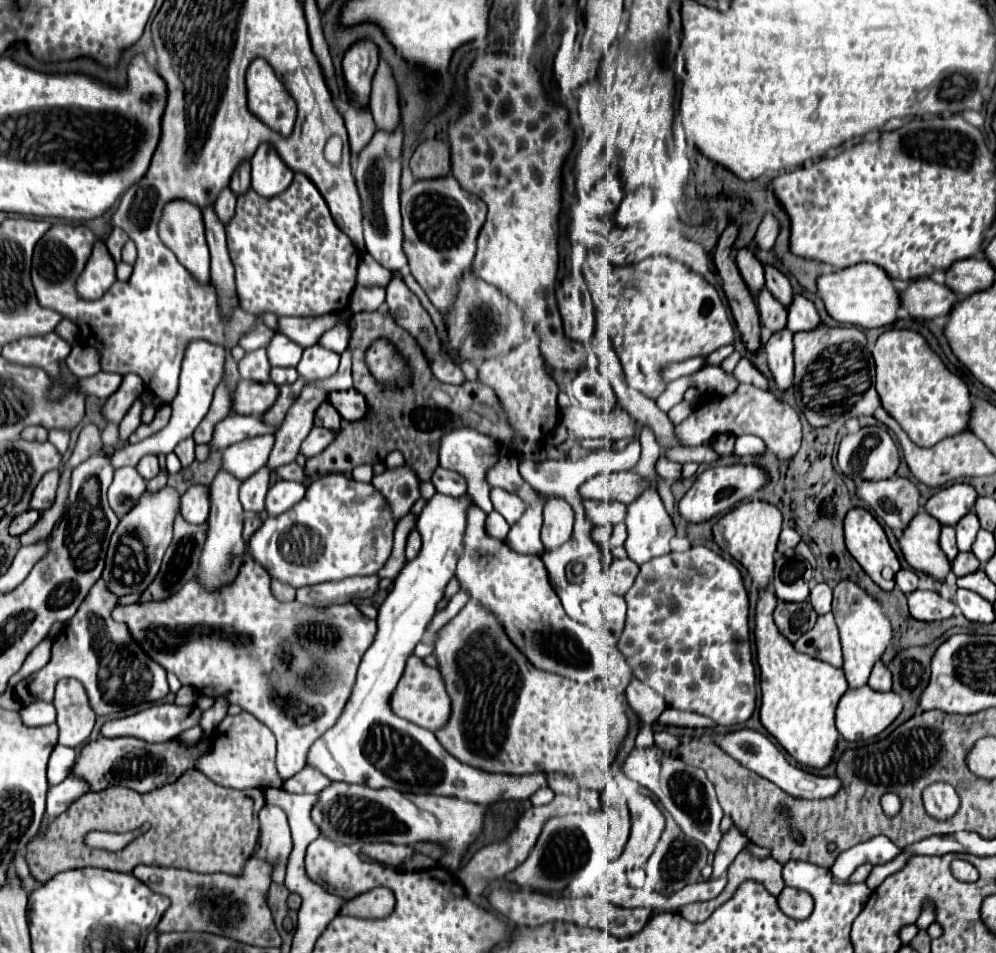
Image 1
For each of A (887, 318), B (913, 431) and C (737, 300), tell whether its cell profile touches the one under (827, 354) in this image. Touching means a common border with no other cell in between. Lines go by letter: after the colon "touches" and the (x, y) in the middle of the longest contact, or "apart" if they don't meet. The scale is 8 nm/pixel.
A: touches (853, 326)
B: touches (874, 369)
C: apart

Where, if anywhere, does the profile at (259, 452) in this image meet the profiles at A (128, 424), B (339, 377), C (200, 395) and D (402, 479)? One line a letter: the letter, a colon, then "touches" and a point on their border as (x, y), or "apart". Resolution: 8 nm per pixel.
A: apart
B: touches (270, 450)
C: apart
D: apart

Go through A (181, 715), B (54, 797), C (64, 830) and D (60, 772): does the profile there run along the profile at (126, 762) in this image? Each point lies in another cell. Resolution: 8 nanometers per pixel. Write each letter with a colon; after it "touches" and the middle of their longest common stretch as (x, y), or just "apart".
A: touches (139, 738)
B: touches (84, 779)
C: touches (139, 791)
D: touches (74, 763)

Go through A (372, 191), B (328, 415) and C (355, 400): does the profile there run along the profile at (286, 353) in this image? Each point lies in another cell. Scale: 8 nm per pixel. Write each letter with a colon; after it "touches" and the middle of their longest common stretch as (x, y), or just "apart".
A: apart
B: apart
C: apart

